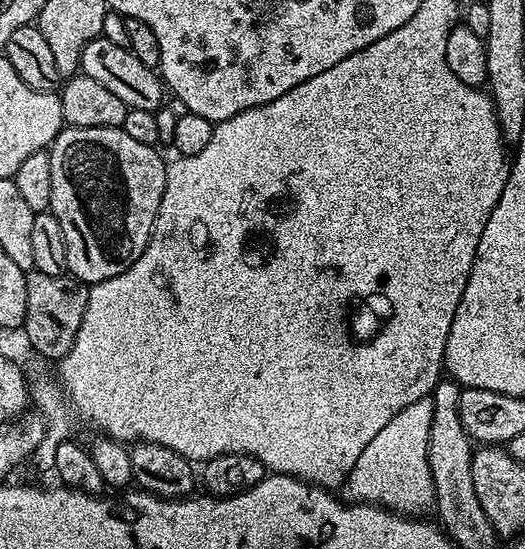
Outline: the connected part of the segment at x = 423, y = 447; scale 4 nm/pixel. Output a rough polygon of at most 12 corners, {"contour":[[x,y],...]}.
{"contour":[[430,395],[397,411],[357,455],[352,502],[430,502]]}

